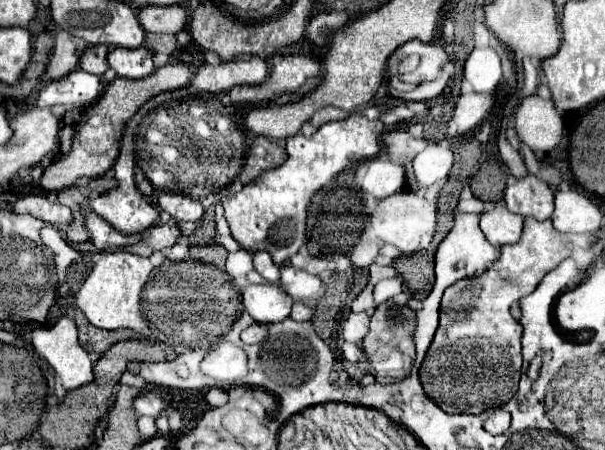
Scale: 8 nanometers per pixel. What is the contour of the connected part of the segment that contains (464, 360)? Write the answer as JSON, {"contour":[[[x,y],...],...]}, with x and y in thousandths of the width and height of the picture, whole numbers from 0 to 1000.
{"contour":[[[866,484],[866,511],[853,542],[836,542],[826,556],[826,573],[817,582],[810,600],[797,613],[777,613],[750,627],[737,640],[731,676],[727,676],[727,720],[717,742],[717,756],[704,782],[704,796],[694,813],[694,849],[707,884],[714,884],[737,920],[797,920],[810,907],[833,902],[853,871],[863,818],[863,720],[853,716],[843,698],[843,680],[879,653],[896,618],[916,600],[926,582],[949,564],[952,542],[949,520],[922,516],[912,502],[912,489],[889,493],[886,484]]]}

